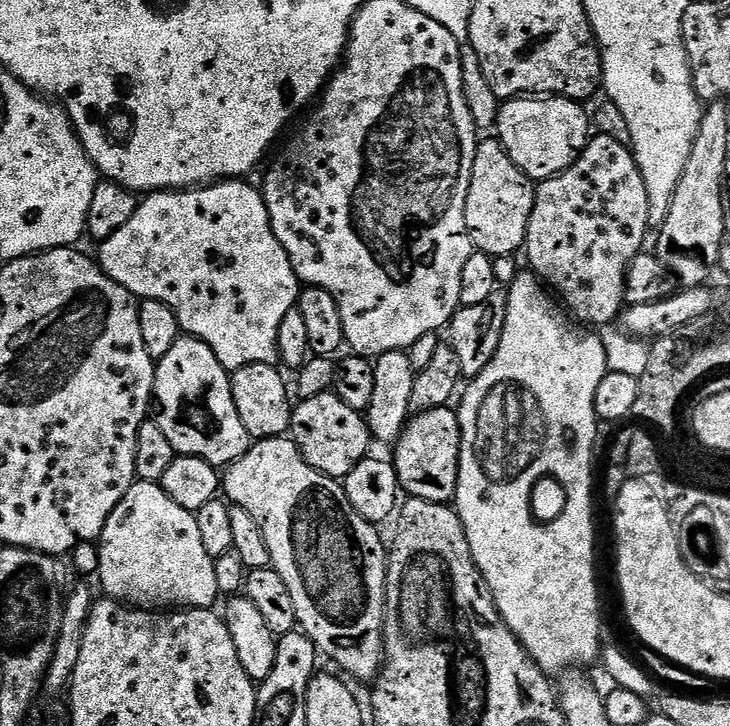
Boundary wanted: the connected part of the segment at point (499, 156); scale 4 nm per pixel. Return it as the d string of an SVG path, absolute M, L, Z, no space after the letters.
M481 139L474 154L474 170L470 174L470 190L466 194L466 230L475 251L490 257L512 256L525 247L528 223L534 210L537 185L518 166L500 144L499 139Z

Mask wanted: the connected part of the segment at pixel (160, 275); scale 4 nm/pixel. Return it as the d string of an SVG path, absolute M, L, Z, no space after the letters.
M233 178L207 186L183 190L161 190L145 195L136 205L134 218L130 218L130 222L126 222L126 226L122 226L122 230L118 230L118 234L114 234L99 245L100 256L98 255L98 263L103 268L104 273L111 280L123 286L127 292L131 292L133 297L140 300L157 300L170 306L170 310L174 310L174 314L178 318L181 333L187 334L191 339L201 340L206 346L210 346L210 350L214 350L218 362L222 362L222 366L230 374L237 372L238 369L247 364L275 365L279 361L280 351L276 343L278 342L278 326L280 325L282 307L280 308L280 292L276 288L297 287L296 289L299 289L302 284L302 281L296 276L296 271L292 269L292 263L286 250L274 234L266 210L263 191L259 187L251 188L250 185L244 183L248 182L240 178Z

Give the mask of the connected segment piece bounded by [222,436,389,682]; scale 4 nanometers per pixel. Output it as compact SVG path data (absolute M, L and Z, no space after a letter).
M275 436L269 440L255 441L249 447L246 455L238 458L234 463L227 465L226 471L222 476L222 492L235 507L246 510L246 514L250 514L250 518L254 518L254 522L258 522L258 526L266 538L266 546L270 546L271 567L275 568L277 574L282 578L282 582L286 582L286 590L290 590L290 598L294 598L294 610L296 611L296 623L299 631L303 632L305 636L310 637L316 643L317 649L323 655L325 652L341 668L341 670L339 669L341 673L349 672L356 680L375 681L382 667L384 638L381 630L383 629L386 615L386 605L389 603L388 552L386 551L385 541L383 544L380 541L379 534L376 533L379 532L377 525L371 524L366 518L362 518L358 514L358 510L354 510L354 506L350 506L350 498L346 498L344 485L341 481L334 480L331 476L314 470L314 466L310 466L302 458L302 454L293 440L284 436Z

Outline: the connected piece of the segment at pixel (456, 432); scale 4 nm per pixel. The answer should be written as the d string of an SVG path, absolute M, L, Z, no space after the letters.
M451 407L417 412L395 442L394 463L400 487L409 497L435 504L455 501L460 469L460 417Z

